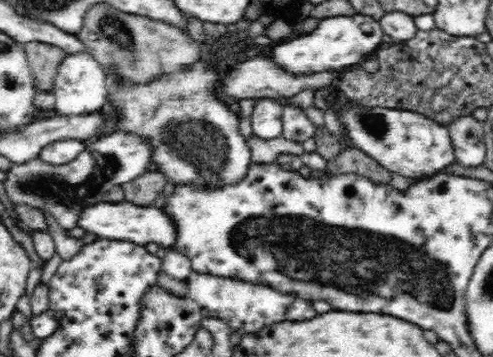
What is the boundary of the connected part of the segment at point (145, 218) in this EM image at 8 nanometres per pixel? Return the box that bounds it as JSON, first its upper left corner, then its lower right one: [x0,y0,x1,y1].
[75,202,175,247]

